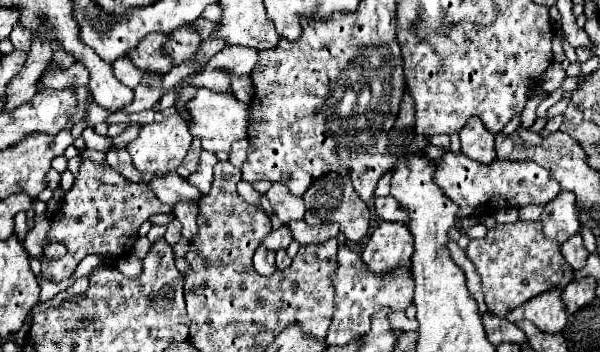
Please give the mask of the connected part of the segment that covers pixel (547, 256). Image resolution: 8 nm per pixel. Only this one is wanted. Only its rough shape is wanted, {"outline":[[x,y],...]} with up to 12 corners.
{"outline":[[498,224],[472,240],[490,312],[570,282],[542,224]]}

